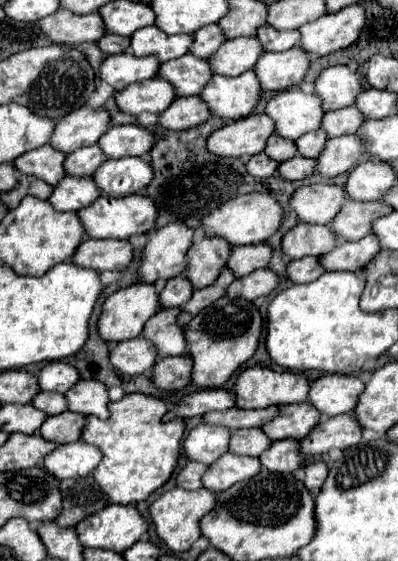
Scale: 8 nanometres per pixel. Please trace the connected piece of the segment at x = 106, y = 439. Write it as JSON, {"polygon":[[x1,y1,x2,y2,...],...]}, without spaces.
{"polygon":[[136,392,126,394,118,402,112,402,108,420,88,416,82,440,98,446,104,452,100,466,96,466,94,470,94,476,100,488,104,488,104,492,108,494,110,502,132,504,146,500,172,476,178,464,180,442,184,438,186,428,182,419,175,418,162,422,166,412,168,406,162,398]]}

